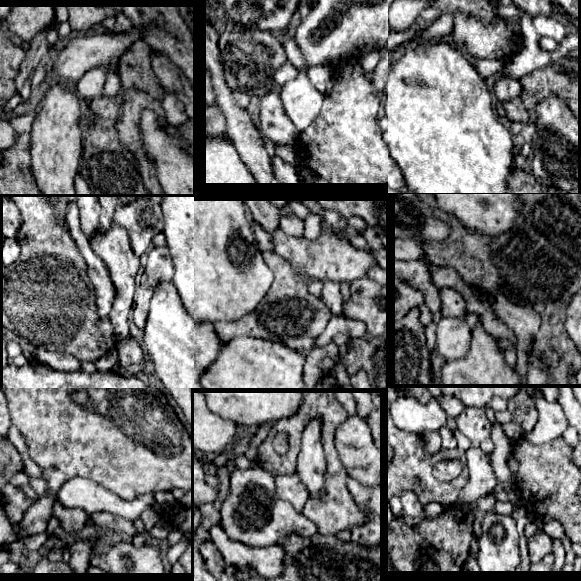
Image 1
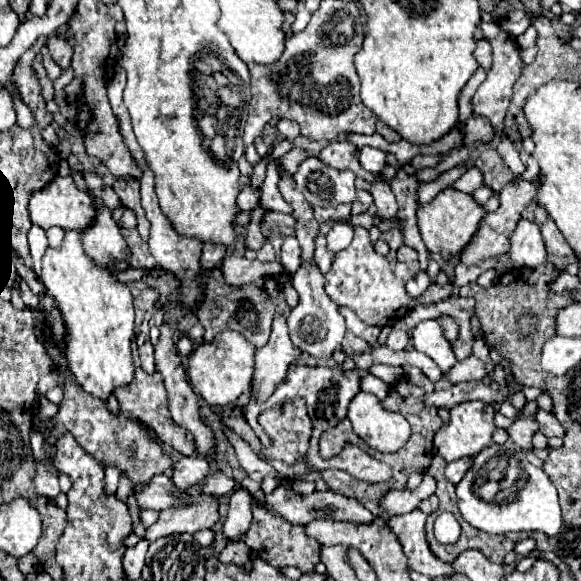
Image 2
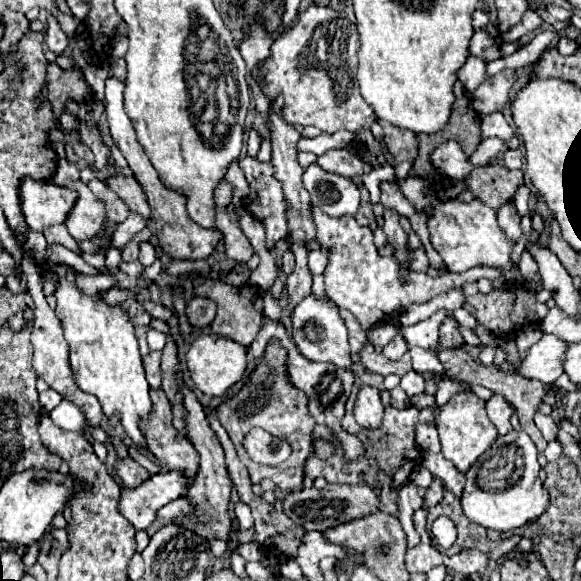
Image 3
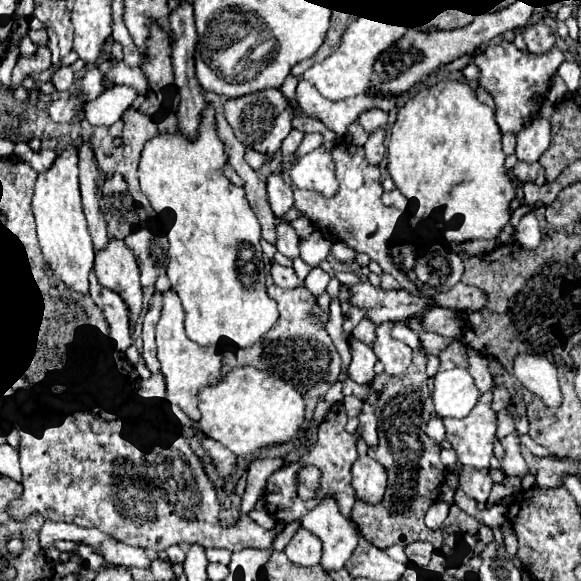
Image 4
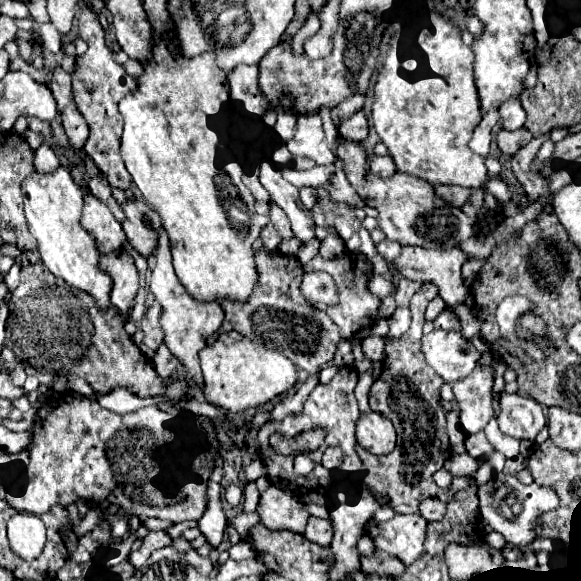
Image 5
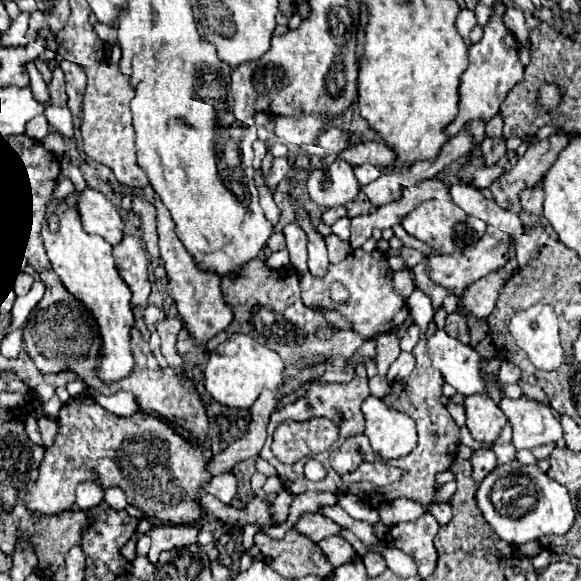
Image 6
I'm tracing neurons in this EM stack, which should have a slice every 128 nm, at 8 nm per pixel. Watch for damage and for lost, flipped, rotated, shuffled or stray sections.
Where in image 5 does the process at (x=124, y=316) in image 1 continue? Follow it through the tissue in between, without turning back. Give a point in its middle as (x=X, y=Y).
(x=110, y=237)

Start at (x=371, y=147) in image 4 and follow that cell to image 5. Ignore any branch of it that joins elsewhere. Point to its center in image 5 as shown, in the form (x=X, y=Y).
(x=356, y=128)

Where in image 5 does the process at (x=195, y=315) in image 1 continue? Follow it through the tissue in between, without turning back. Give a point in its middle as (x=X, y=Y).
(x=177, y=128)

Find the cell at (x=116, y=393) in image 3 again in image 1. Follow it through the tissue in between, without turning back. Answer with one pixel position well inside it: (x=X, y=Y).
(x=56, y=137)

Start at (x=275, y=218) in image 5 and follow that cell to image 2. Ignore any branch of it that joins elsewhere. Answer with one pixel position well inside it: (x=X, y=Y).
(x=291, y=253)

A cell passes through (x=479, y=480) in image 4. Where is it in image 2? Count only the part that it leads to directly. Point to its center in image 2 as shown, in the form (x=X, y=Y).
(x=456, y=470)

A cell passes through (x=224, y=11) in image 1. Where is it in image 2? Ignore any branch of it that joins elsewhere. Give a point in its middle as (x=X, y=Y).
(x=250, y=16)

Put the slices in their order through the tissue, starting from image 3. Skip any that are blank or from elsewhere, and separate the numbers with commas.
3, 2, 6, 5, 4, 1

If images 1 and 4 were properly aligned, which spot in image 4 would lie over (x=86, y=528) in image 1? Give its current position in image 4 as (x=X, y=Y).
(x=99, y=580)

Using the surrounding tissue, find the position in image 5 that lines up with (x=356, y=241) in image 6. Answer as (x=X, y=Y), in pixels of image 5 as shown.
(x=345, y=236)

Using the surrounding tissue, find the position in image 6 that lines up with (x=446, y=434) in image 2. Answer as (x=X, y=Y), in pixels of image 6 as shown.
(x=457, y=439)

